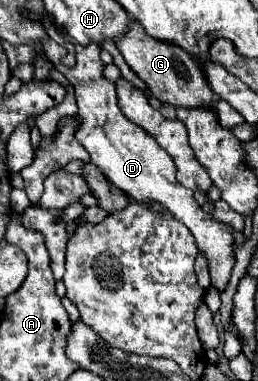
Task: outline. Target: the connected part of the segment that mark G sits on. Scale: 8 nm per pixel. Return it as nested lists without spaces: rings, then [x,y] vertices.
[[[137,20],[129,22],[129,30],[115,40],[115,46],[123,54],[125,62],[133,68],[133,72],[143,82],[147,82],[147,86],[155,98],[169,102],[175,108],[179,108],[179,106],[195,108],[195,106],[211,106],[213,104],[213,92],[211,92],[201,68],[191,58],[191,54],[185,52],[181,46],[151,38]]]

